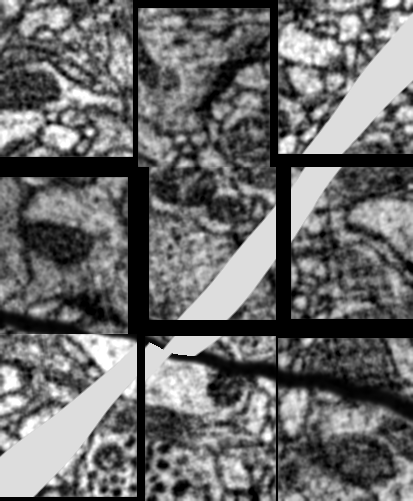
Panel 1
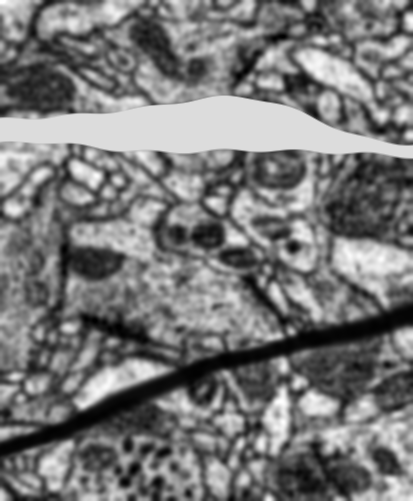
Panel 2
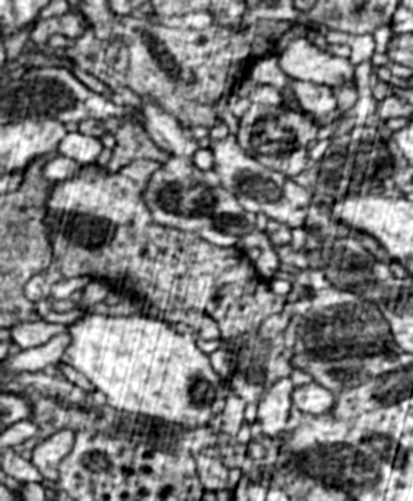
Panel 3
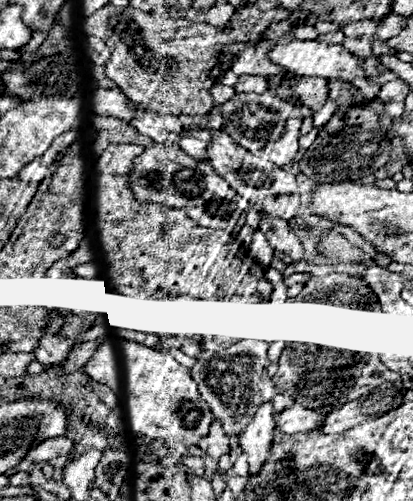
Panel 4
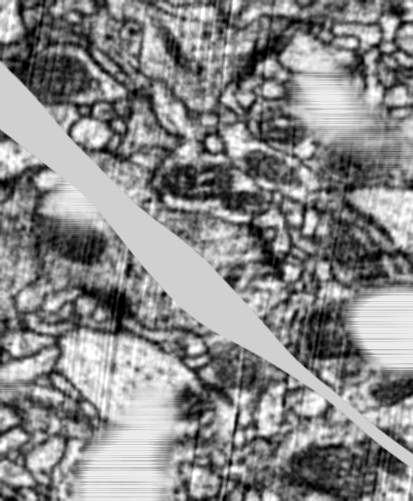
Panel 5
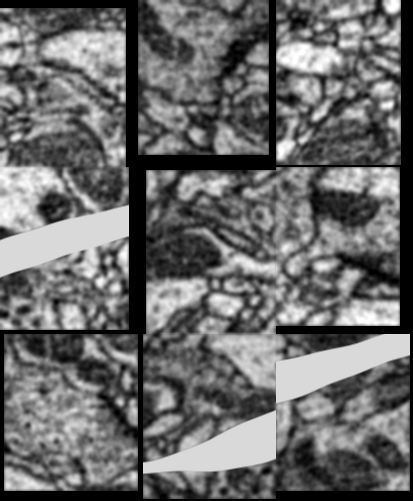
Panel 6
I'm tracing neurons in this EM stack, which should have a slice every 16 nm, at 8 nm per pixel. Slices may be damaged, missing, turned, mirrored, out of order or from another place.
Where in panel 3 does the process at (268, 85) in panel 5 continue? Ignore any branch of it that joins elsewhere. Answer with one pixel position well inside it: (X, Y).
(266, 95)

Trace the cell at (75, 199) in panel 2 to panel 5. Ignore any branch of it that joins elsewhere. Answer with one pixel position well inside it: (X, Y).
(50, 179)

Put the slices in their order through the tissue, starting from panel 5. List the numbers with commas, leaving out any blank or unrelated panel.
5, 3, 1, 6, 4, 2

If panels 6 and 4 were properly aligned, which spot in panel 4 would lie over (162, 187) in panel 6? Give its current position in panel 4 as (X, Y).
(45, 10)

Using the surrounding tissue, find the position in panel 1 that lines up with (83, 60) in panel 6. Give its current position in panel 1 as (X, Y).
(388, 229)

